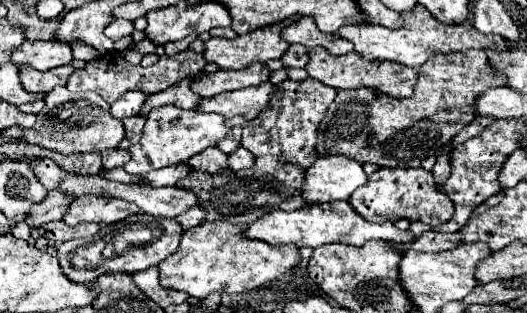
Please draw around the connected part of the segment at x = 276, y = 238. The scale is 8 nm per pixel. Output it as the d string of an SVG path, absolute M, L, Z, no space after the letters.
M331 201L331 203L321 203L321 205L311 205L311 207L301 207L295 211L269 211L263 213L257 221L253 221L245 231L243 237L247 239L261 239L269 245L283 245L283 243L295 243L297 247L321 247L325 243L345 243L345 245L363 245L365 241L371 239L383 239L391 243L409 243L415 239L413 233L397 229L391 221L383 223L369 223L359 217L353 207L347 201Z

